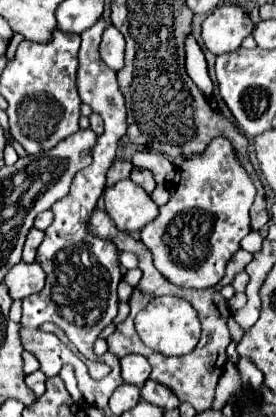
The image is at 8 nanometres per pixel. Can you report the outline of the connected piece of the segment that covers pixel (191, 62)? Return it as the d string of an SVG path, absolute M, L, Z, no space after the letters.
M190 36L186 42L186 68L188 68L188 76L194 80L194 84L206 94L210 96L214 92L214 84L212 78L208 74L208 66L206 66L206 58L200 50L200 46L196 44L196 40Z

